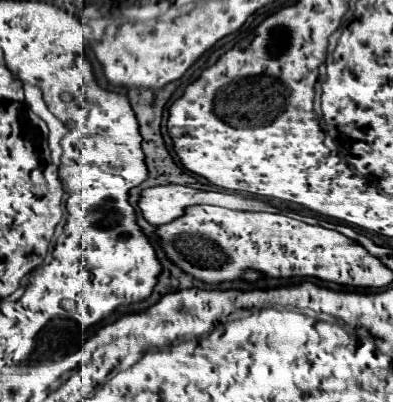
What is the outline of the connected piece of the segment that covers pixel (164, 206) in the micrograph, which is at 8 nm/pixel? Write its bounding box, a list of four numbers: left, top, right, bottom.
[139,185,320,225]

